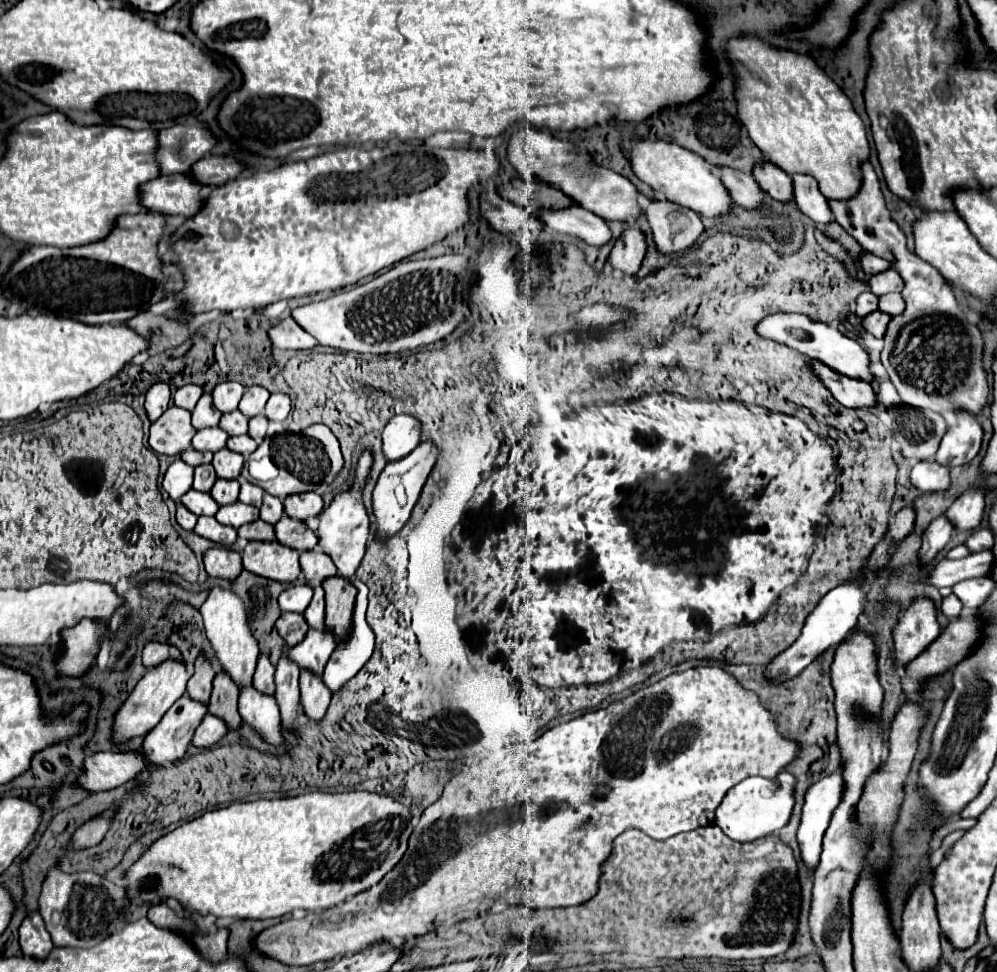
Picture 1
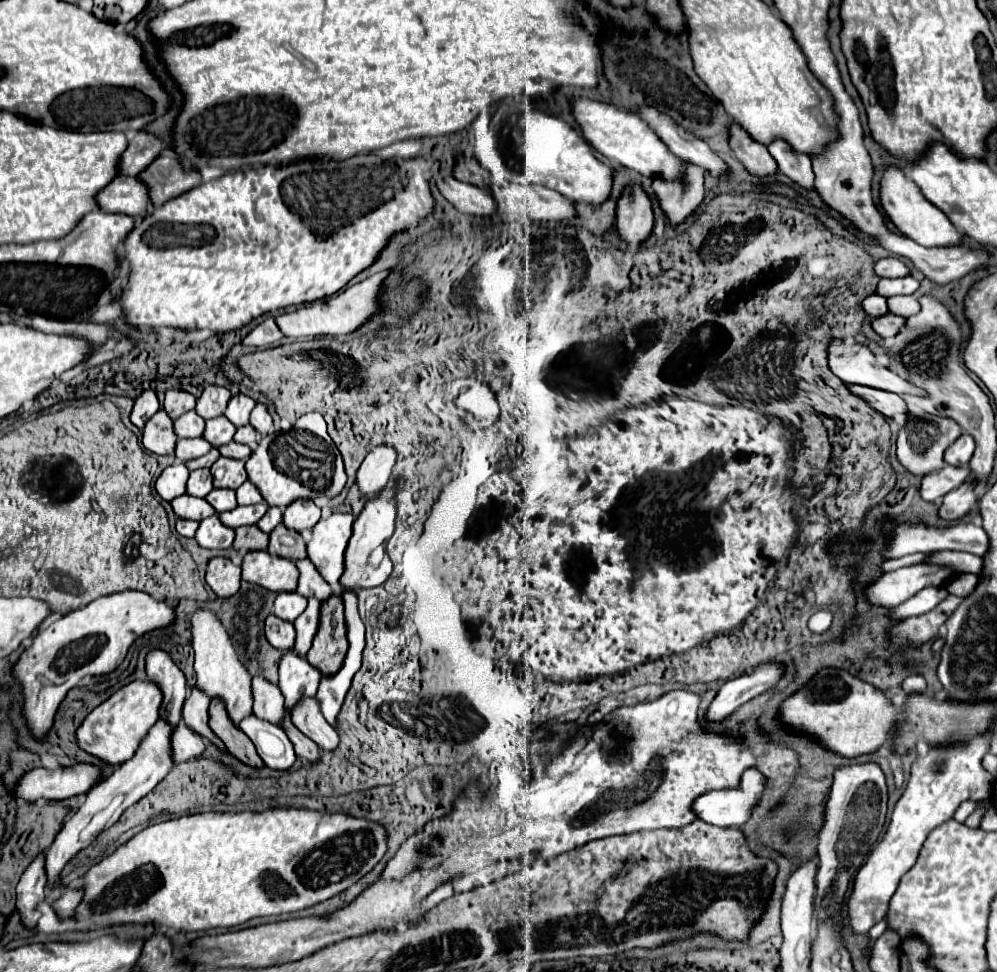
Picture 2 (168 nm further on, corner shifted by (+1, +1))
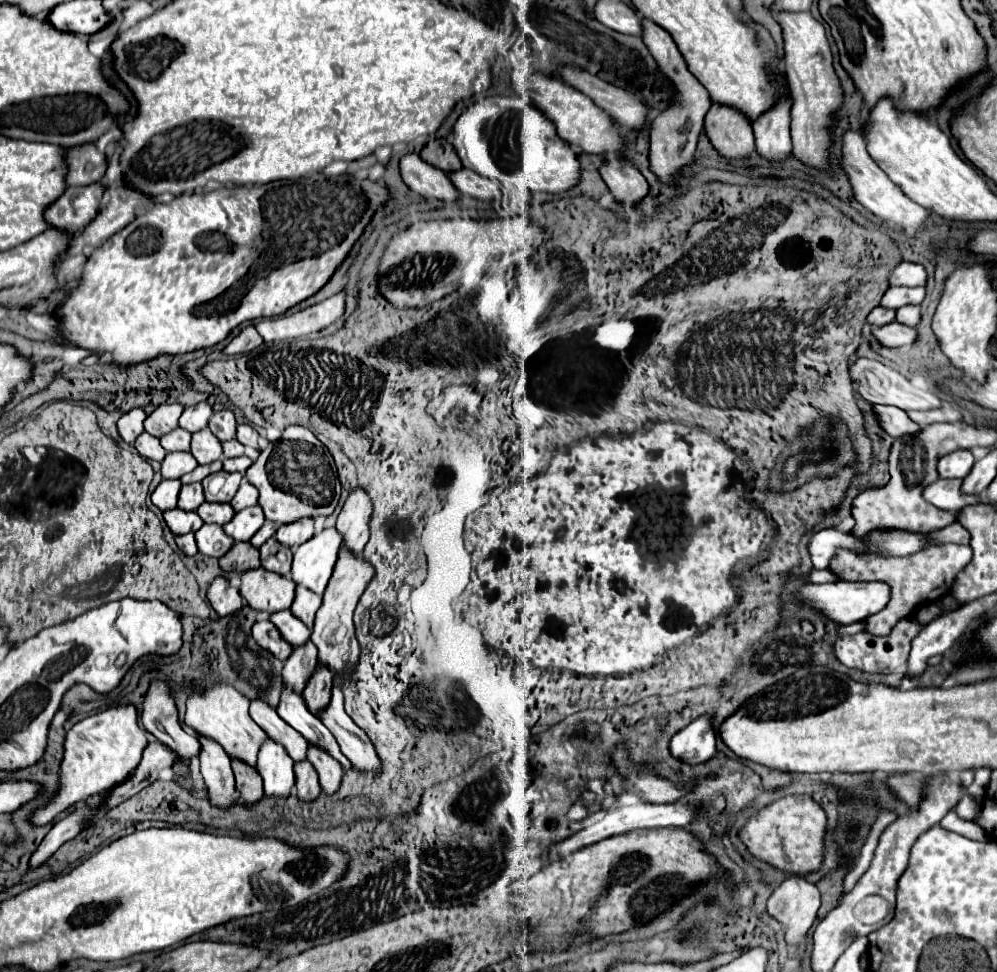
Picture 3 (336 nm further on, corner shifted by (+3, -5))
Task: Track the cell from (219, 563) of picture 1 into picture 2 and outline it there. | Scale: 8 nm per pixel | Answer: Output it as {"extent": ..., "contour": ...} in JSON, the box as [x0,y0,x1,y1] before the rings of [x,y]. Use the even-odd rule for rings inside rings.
{"extent":[205,556,241,598],"contour":[[[215,556],[207,564],[205,580],[219,598],[227,598],[229,594],[235,594],[239,590],[241,568],[235,566],[229,558]]]}

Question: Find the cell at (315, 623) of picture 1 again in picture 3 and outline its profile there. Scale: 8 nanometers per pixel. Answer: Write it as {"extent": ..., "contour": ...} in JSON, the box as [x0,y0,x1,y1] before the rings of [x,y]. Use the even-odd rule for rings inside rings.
{"extent":[283,642,317,694],"contour":[[[307,642],[299,652],[293,652],[283,668],[283,686],[291,688],[295,694],[301,694],[307,680],[317,668],[317,652],[311,642]]]}

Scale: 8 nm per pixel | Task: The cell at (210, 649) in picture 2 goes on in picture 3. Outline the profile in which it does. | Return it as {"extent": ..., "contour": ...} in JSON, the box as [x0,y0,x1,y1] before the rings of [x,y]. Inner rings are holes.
{"extent":[183,684,267,768],"contour":[[[213,684],[203,694],[193,690],[193,694],[187,700],[187,712],[183,722],[197,736],[205,736],[221,744],[229,758],[241,760],[253,768],[257,764],[259,748],[267,740],[267,734],[249,716],[249,702],[245,700],[245,696],[239,696],[239,692],[235,692],[235,688],[227,684]]]}

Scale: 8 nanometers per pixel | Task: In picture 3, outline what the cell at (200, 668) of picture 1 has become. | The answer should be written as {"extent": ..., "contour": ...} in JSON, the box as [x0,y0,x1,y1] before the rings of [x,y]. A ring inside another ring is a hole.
{"extent":[199,740,235,808],"contour":[[[199,740],[203,744],[201,752],[201,774],[209,790],[209,804],[215,808],[231,808],[235,802],[235,778],[231,770],[229,756],[213,740]]]}

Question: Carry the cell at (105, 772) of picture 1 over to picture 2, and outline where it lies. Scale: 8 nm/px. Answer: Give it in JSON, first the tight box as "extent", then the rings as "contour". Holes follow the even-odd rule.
{"extent":[15,762,103,802],"contour":[[[81,762],[59,770],[35,768],[19,780],[15,796],[27,802],[35,802],[39,798],[65,800],[77,794],[87,794],[93,786],[97,786],[103,780],[101,774],[101,766],[89,762]]]}

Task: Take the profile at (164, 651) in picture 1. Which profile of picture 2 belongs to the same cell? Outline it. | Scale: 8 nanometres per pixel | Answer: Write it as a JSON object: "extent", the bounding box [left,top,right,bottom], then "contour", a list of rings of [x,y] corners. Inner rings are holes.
{"extent":[145,650,187,726],"contour":[[[151,650],[145,662],[147,662],[149,680],[161,686],[161,692],[165,694],[165,702],[173,702],[167,720],[177,726],[181,720],[181,708],[183,708],[185,694],[187,694],[185,674],[173,662],[173,658],[163,650]]]}

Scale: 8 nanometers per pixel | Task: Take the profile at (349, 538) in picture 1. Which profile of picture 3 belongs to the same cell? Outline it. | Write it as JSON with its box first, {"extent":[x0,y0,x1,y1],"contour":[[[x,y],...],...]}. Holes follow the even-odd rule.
{"extent":[291,528,341,596],"contour":[[[335,528],[321,530],[311,540],[301,544],[293,552],[293,566],[291,566],[293,582],[321,596],[333,574],[339,546],[341,536],[339,532],[335,532]]]}

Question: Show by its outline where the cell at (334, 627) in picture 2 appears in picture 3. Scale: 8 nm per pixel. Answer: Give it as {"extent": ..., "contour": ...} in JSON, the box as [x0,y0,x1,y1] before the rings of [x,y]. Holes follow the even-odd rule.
{"extent":[303,666,333,716],"contour":[[[317,666],[315,676],[307,682],[307,688],[303,690],[303,698],[305,698],[305,704],[307,704],[309,712],[319,716],[319,712],[329,706],[329,702],[331,702],[331,688],[333,688],[333,674],[331,674],[331,670],[327,670],[323,666]]]}

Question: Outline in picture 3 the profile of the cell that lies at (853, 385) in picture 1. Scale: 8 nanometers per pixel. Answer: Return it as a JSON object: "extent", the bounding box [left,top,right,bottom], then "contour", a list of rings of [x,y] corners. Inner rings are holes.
{"extent":[875,406,921,438],"contour":[[[875,406],[875,414],[879,418],[881,428],[893,438],[913,436],[921,430],[913,420],[909,420],[909,416],[903,410],[895,406]]]}

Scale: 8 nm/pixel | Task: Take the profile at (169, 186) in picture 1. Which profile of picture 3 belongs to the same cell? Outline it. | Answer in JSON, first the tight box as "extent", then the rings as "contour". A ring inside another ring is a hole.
{"extent":[43,184,103,232],"contour":[[[89,184],[67,188],[53,204],[43,212],[47,224],[61,232],[79,232],[83,226],[91,222],[99,208],[99,200],[103,196],[103,186]]]}

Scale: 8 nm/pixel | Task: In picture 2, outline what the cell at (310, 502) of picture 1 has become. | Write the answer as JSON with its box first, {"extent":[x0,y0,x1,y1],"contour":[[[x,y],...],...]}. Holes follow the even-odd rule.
{"extent":[283,500,321,532],"contour":[[[295,500],[283,512],[283,524],[297,532],[313,528],[319,522],[319,518],[321,518],[321,508],[315,506],[313,500]]]}

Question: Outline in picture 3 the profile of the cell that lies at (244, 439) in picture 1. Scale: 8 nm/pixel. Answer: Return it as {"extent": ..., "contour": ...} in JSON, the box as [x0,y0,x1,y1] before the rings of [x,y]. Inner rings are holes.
{"extent":[223,456,251,474],"contour":[[[247,456],[223,460],[223,470],[225,470],[225,472],[239,472],[239,474],[245,474],[245,470],[247,470],[249,466],[251,466],[251,460],[249,460]]]}

